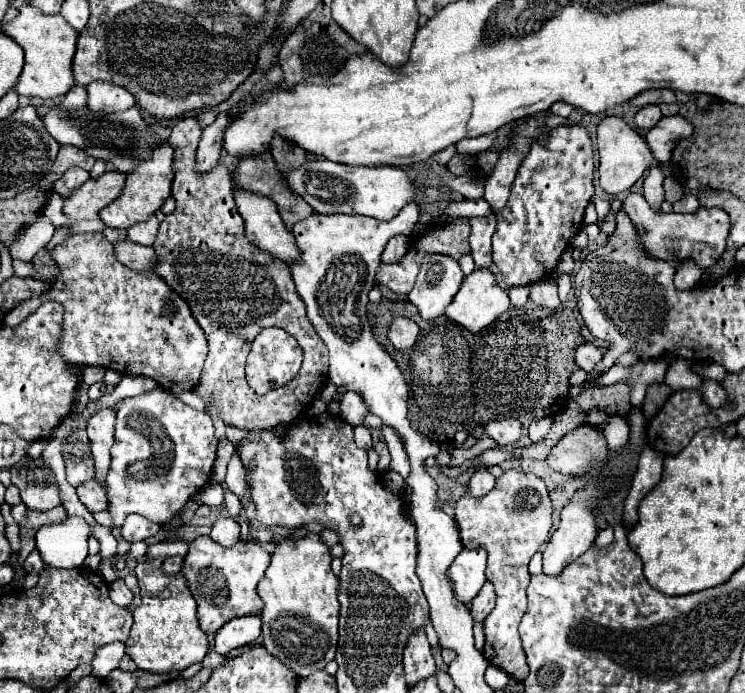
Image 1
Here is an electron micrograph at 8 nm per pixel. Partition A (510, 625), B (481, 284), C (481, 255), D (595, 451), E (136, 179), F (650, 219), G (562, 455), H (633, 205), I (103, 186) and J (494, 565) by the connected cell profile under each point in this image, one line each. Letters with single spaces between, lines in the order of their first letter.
A J
B
C
D G
E
F H
I

